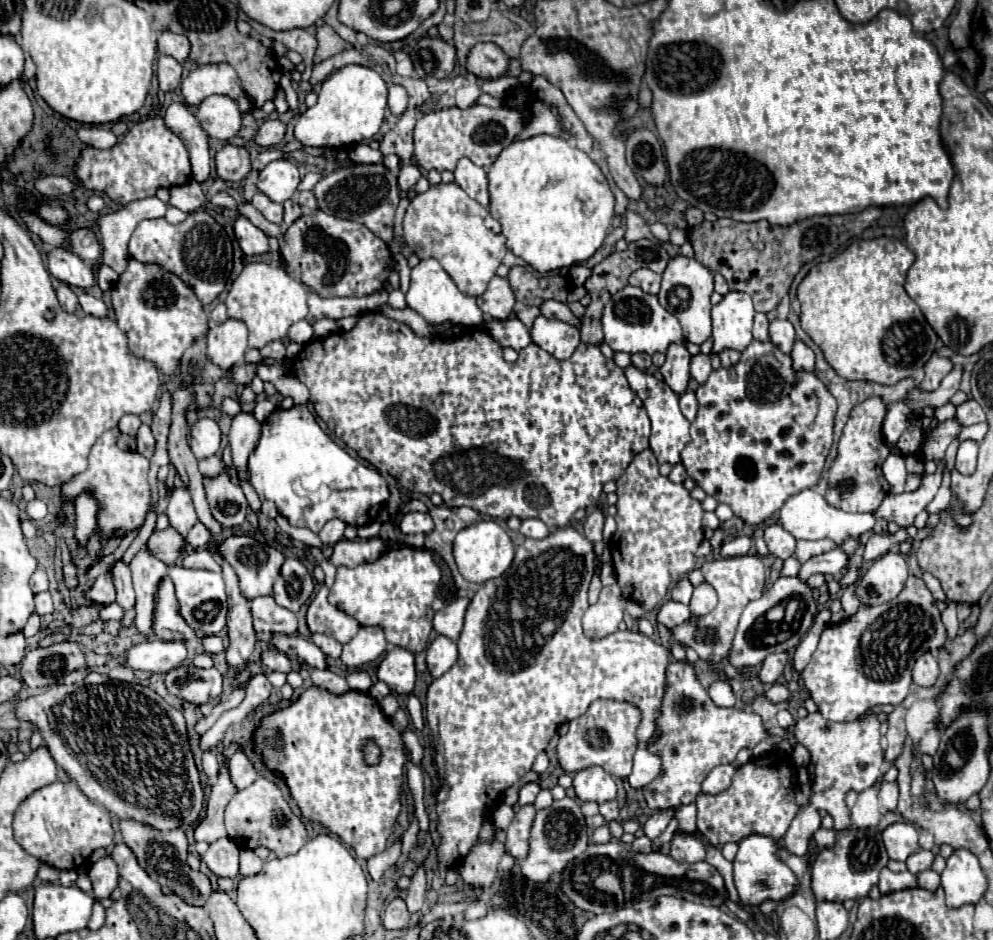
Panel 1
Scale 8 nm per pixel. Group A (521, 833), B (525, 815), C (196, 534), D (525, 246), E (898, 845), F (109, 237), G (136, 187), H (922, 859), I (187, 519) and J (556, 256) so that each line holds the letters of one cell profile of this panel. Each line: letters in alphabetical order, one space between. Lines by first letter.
A B
C
D J
E
F
G
H
I

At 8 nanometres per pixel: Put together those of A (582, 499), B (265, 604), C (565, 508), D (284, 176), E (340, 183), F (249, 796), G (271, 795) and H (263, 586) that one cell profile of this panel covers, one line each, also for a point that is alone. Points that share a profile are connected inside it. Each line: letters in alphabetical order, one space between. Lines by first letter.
A C
B
D
E
F G
H

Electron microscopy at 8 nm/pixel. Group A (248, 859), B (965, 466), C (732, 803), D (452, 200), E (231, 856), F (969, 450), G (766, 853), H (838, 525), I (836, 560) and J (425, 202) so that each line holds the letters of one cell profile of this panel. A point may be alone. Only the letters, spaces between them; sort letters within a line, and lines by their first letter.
A
B F
C
D J
E
G
H
I

